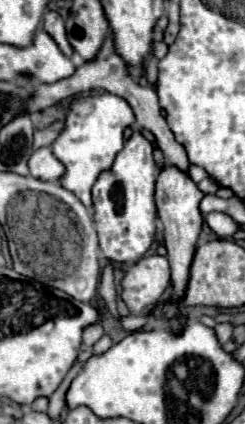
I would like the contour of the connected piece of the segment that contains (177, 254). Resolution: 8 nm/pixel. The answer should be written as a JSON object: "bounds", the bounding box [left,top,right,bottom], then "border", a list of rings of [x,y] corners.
{"bounds":[155,166,205,304],"border":[[[167,166],[157,178],[155,204],[157,204],[157,212],[159,212],[159,218],[161,218],[163,228],[165,228],[163,238],[165,238],[167,258],[171,262],[171,284],[173,284],[173,292],[169,298],[171,304],[181,302],[185,296],[185,290],[187,290],[189,268],[191,268],[197,240],[199,240],[201,226],[203,226],[203,218],[199,212],[199,202],[203,196],[205,194],[197,188],[197,184],[187,174],[179,174],[179,170],[175,170],[173,166]]]}

